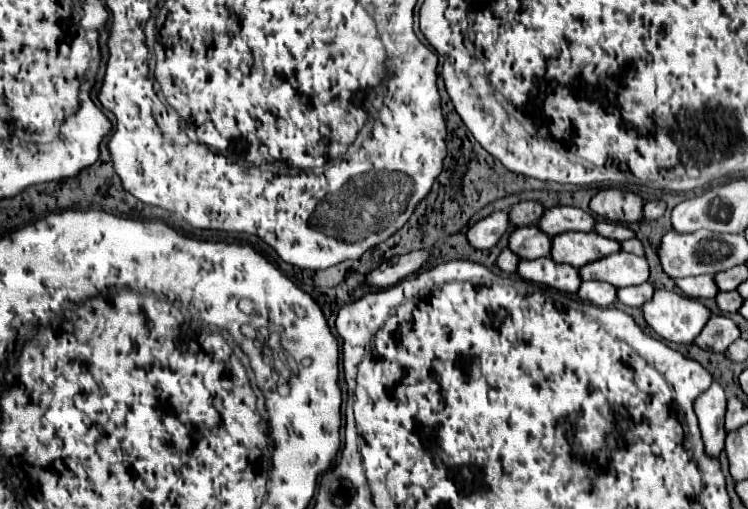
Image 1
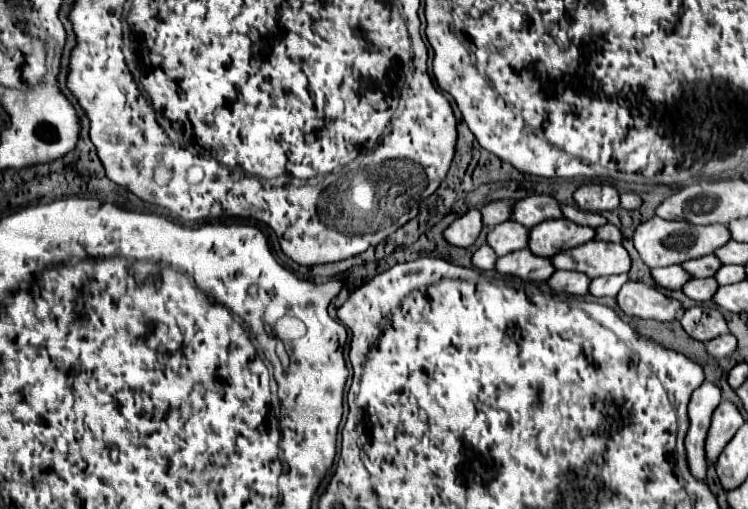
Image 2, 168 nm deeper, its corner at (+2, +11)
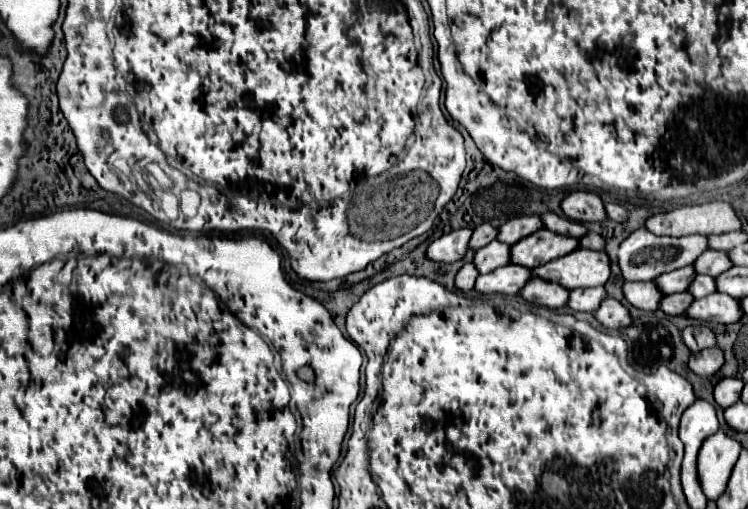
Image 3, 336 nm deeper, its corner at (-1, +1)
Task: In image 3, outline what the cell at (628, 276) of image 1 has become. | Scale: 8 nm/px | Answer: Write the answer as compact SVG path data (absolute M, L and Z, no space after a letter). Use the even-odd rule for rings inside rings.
M578 248L564 258L552 260L532 270L538 278L558 282L568 290L604 286L610 280L610 258L606 252Z

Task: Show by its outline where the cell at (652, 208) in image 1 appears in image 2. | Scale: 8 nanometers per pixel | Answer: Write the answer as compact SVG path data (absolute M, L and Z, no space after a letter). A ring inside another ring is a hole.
M623 192L619 198L621 198L621 204L619 204L619 206L621 206L623 210L635 210L635 208L639 208L639 206L641 206L641 198L639 198L637 194Z

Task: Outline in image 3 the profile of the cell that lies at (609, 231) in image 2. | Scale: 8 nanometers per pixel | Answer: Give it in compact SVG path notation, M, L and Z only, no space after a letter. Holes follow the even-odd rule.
M588 232L584 238L580 238L580 246L588 250L604 250L604 238L596 232Z

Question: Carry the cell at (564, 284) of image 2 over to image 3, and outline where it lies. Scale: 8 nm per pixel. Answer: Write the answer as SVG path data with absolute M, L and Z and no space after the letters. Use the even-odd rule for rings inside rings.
M532 278L524 290L520 292L524 296L526 302L534 302L534 304L542 304L548 308L562 308L568 304L568 294L570 290L554 284L554 282L546 282L542 278Z

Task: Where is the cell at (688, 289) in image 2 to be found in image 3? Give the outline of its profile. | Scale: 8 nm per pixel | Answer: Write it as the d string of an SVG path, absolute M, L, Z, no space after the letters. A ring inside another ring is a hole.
M680 292L680 294L668 294L662 302L660 302L660 308L666 312L666 314L684 314L684 310L688 310L688 306L694 302L694 298L686 292Z

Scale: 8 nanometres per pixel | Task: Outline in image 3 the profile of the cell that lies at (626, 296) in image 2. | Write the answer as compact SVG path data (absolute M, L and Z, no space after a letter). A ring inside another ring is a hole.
M606 298L600 308L596 310L596 318L606 326L606 328L624 328L632 324L632 314L622 302L614 298Z

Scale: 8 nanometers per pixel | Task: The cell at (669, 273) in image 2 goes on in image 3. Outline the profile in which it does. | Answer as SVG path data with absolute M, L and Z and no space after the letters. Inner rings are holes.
M626 282L624 284L624 296L626 300L642 310L658 310L660 308L660 298L664 298L654 282Z

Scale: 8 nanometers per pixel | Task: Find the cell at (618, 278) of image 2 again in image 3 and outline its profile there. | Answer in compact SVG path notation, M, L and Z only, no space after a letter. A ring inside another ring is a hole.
M596 286L596 288L584 288L584 290L572 290L568 306L572 310L582 310L582 312L596 312L596 306L606 298L606 288Z

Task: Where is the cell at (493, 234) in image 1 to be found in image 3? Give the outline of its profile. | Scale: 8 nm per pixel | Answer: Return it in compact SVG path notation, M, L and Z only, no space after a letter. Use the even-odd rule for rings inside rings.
M460 228L450 234L444 234L428 246L426 256L436 262L458 262L464 258L470 238L472 238L472 228Z

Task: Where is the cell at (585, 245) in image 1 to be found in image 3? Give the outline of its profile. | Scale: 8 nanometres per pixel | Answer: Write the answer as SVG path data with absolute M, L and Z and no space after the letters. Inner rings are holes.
M542 228L512 246L512 262L526 268L536 268L556 258L562 258L564 254L570 254L576 248L578 248L576 238L552 234L550 230Z

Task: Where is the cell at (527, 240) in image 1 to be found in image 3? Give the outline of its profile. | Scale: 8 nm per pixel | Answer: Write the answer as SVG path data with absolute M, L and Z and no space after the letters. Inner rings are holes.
M494 240L476 252L474 264L480 270L480 274L486 274L500 266L510 264L510 246L506 242Z

